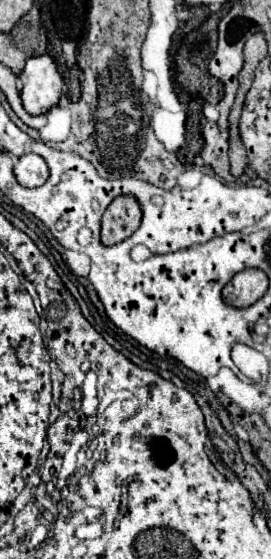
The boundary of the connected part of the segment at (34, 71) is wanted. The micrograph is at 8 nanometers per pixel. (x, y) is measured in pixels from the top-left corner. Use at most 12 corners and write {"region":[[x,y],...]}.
{"region":[[50,54],[26,60],[22,102],[30,114],[48,112],[62,94]]}

